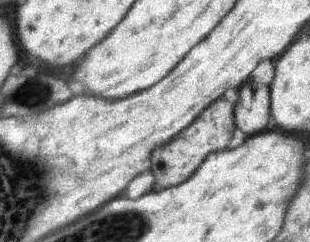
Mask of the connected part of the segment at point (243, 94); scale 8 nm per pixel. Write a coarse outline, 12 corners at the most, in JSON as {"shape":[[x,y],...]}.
{"shape":[[238,87],[236,128],[247,136],[269,122],[269,88]]}

